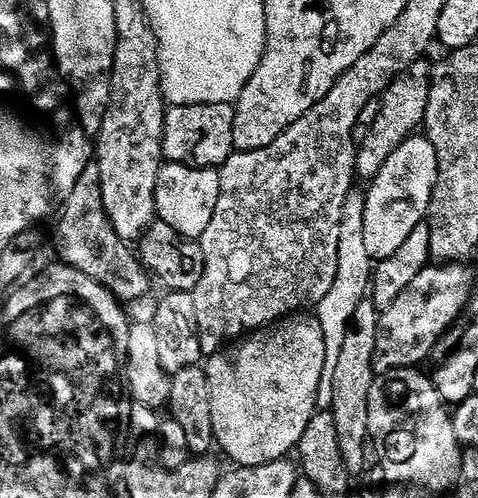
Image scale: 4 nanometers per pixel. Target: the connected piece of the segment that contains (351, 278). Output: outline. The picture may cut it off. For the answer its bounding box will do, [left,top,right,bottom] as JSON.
[315,191,375,411]

